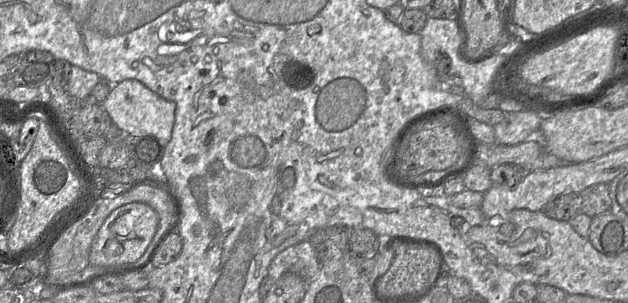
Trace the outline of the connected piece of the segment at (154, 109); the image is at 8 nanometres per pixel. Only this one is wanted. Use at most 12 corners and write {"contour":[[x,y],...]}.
{"contour":[[136,79],[101,104],[126,135],[167,145],[176,104]]}

